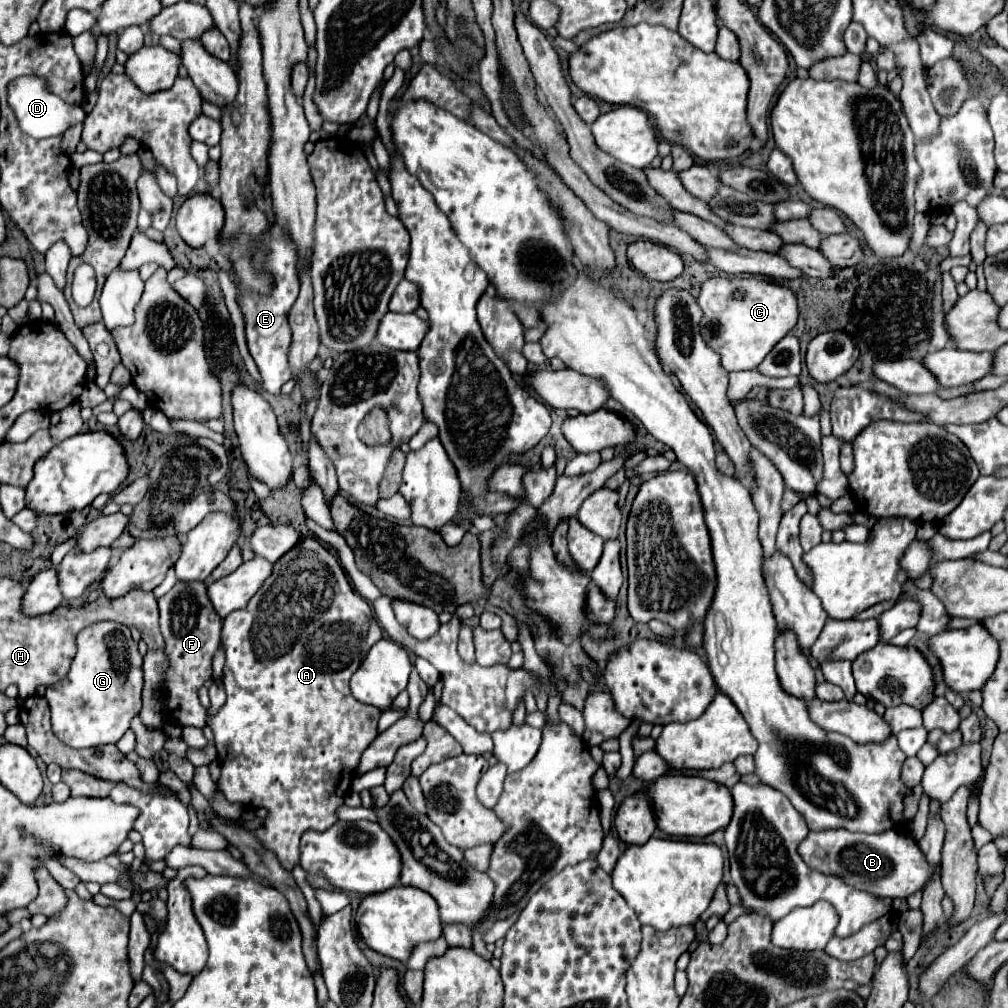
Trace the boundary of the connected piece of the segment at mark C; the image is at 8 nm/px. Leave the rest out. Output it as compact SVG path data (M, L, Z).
M715 277L701 285L699 307L703 309L703 339L721 355L725 371L755 369L765 355L797 323L797 299L787 287L773 285L765 279L723 279Z

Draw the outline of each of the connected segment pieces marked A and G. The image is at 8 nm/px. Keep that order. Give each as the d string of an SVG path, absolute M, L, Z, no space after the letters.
M303 535L301 541L291 551L287 551L279 561L273 563L271 575L265 579L263 587L251 597L251 603L247 603L245 611L247 613L231 613L223 619L223 631L221 631L221 645L225 649L223 687L227 693L227 701L215 715L207 715L207 725L211 727L211 731L215 735L217 759L221 765L219 787L221 787L225 799L231 803L241 803L241 805L249 805L249 807L265 807L269 811L265 823L254 833L267 849L271 849L279 857L281 865L287 871L291 871L293 865L299 861L299 839L301 839L303 831L307 831L307 829L325 831L327 827L331 827L337 821L335 809L343 803L343 797L349 791L353 771L359 763L359 755L379 735L377 721L381 717L381 711L371 705L359 703L353 697L353 693L349 689L349 677L363 663L363 659L369 653L369 649L373 647L373 643L383 639L383 629L381 629L371 605L351 589L339 559L329 551L329 547L321 545L321 541L317 537L307 537L307 535Z
M101 621L85 627L77 635L77 655L67 673L67 683L57 683L47 687L45 699L51 707L51 723L55 735L69 747L95 747L99 743L115 743L127 729L133 715L141 707L143 689L143 659L137 651L137 643L131 639L129 627L115 621Z

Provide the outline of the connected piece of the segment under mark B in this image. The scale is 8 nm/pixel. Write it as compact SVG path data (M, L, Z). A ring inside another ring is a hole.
M847 829L809 831L797 851L811 869L837 875L847 885L879 897L909 897L917 889L923 889L931 877L931 865L927 865L917 843L907 839L907 835L899 829L881 833L853 833Z

